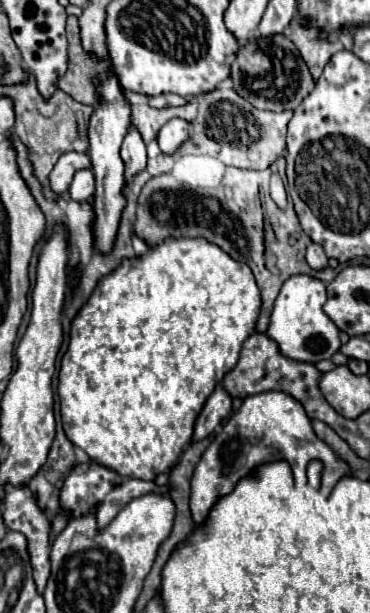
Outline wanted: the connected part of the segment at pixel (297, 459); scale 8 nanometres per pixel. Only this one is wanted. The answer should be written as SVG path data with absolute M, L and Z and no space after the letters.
M267 391L261 395L251 395L243 401L239 411L235 411L229 421L223 425L221 433L215 435L211 445L207 447L205 455L197 463L193 477L191 477L191 517L193 525L205 523L205 515L209 515L209 507L221 499L221 495L229 495L237 483L265 463L275 461L287 461L293 471L297 471L297 489L305 489L307 485L307 465L317 459L323 463L323 475L321 475L321 487L317 489L317 495L321 499L327 499L331 489L337 485L339 479L353 473L353 467L339 457L325 441L321 441L311 427L309 417L305 415L305 409L297 399L291 395L279 393L279 391Z

